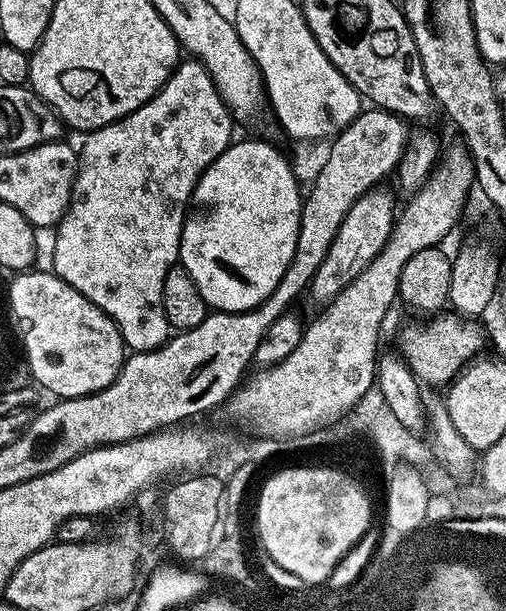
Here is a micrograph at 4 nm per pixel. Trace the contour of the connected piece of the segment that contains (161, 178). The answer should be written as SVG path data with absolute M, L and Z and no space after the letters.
M187 59L180 64L174 74L166 82L166 85L159 94L148 103L143 105L135 113L124 117L122 121L114 121L112 125L107 125L104 129L96 129L90 134L91 137L83 145L83 153L78 154L79 171L75 178L75 190L71 193L71 203L62 214L63 222L59 225L59 234L55 237L55 266L53 272L68 285L73 287L85 299L102 311L104 315L111 318L111 321L119 328L119 333L123 336L123 344L128 350L135 353L151 353L155 349L161 349L167 344L172 336L173 330L171 320L165 315L163 306L163 292L165 291L165 279L169 271L180 264L183 251L183 226L189 220L187 214L187 204L192 204L195 196L195 188L199 185L199 178L206 173L207 169L226 149L230 149L233 144L231 136L235 133L237 122L231 116L230 109L221 99L209 71L204 67L202 61Z

